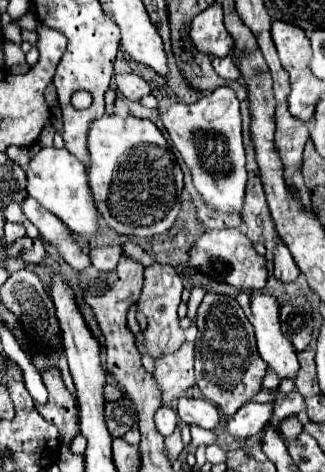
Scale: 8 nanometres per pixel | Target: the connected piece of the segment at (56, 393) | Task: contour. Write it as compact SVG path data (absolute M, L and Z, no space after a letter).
M58 367L42 369L40 375L42 375L46 389L48 389L48 401L46 403L34 403L34 405L44 419L52 421L60 429L62 445L70 445L74 435L78 435L74 397L66 389Z

